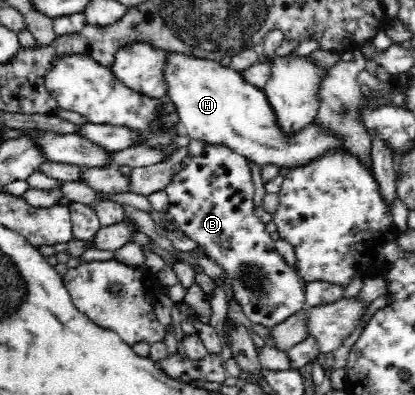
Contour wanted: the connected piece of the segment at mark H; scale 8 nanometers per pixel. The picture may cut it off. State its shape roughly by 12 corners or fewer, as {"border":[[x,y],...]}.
{"border":[[166,51],[182,133],[286,171],[337,147],[278,130],[242,73]]}

